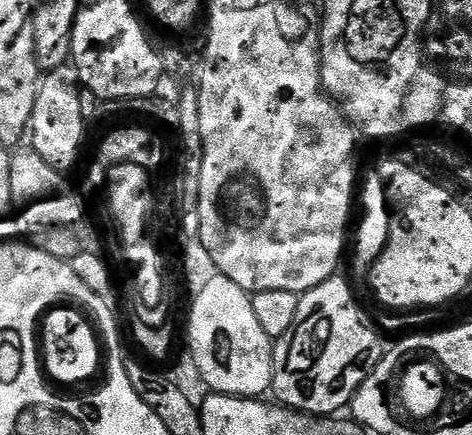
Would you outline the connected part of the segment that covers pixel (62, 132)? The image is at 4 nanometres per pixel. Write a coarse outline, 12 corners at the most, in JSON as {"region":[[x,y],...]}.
{"region":[[78,71],[41,77],[29,143],[63,174],[77,162],[88,122]]}

